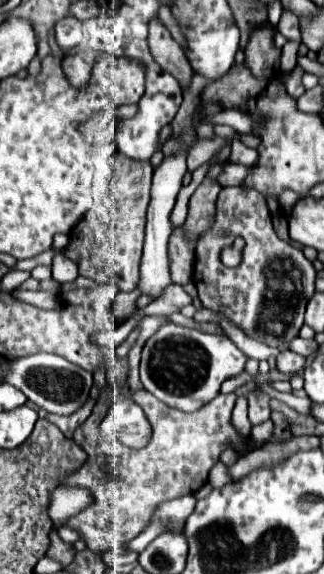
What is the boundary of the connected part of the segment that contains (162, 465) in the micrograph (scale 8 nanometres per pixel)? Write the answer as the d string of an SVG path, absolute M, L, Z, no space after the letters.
M105 387L91 417L73 435L73 441L89 455L87 461L77 471L59 479L59 485L85 487L91 491L93 503L85 507L85 511L69 517L65 527L79 531L85 545L97 555L103 555L119 543L135 539L145 529L153 509L161 501L195 493L199 487L203 487L207 483L209 469L219 461L219 455L225 447L247 451L247 439L237 435L231 425L231 407L237 399L233 393L219 393L219 397L197 409L197 413L185 413L157 401L157 397L145 389L129 391L131 399L143 407L153 427L153 437L145 447L145 453L131 449L109 449L109 445L99 435L99 425L105 419L105 411L113 397L119 393L123 393L121 387Z

